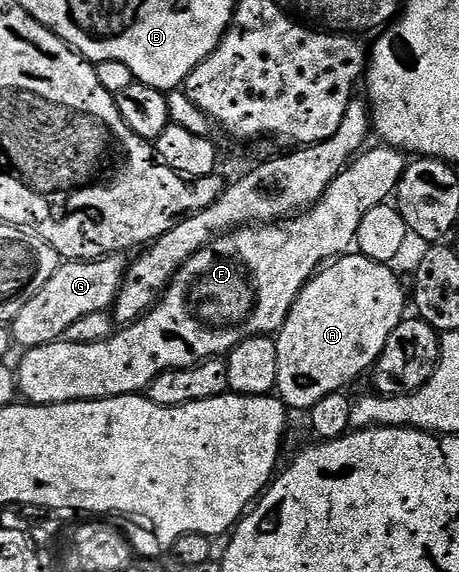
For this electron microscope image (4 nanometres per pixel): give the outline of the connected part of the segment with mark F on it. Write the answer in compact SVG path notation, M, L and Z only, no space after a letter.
M375 144L370 148L364 149L348 165L347 169L342 170L333 180L333 184L329 184L327 191L320 196L318 202L314 206L294 215L286 224L252 224L250 226L241 226L238 230L230 230L227 234L220 234L215 241L202 246L190 260L181 267L173 276L170 286L163 294L163 297L143 315L137 322L131 323L116 329L106 342L99 343L69 343L64 340L51 342L47 346L33 346L22 351L23 359L17 365L17 390L20 395L23 394L28 403L32 406L53 406L57 402L90 402L93 398L116 398L117 396L125 396L126 394L138 394L146 391L147 387L153 384L153 380L157 380L157 376L161 376L166 370L188 370L191 366L198 366L199 363L208 360L218 359L220 356L230 354L233 348L237 348L237 344L241 344L250 338L260 336L274 335L285 324L285 320L289 316L289 312L293 308L293 304L297 300L297 296L303 291L309 279L315 277L319 273L324 264L330 263L332 260L348 253L355 246L355 233L357 228L361 228L361 220L373 209L382 207L386 198L390 199L395 193L395 187L399 185L401 176L407 171L409 158L402 150L395 149L394 146L386 144Z

